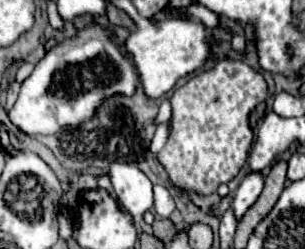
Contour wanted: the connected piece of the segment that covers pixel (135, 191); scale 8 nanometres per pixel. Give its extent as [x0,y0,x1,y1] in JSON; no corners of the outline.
[109,163,153,217]

